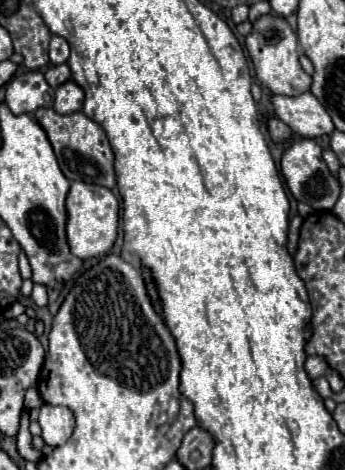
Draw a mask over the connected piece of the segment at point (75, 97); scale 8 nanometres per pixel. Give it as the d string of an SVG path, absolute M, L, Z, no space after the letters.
M68 80L62 86L56 88L56 98L54 98L54 110L58 114L72 114L82 110L82 102L84 102L84 90Z

